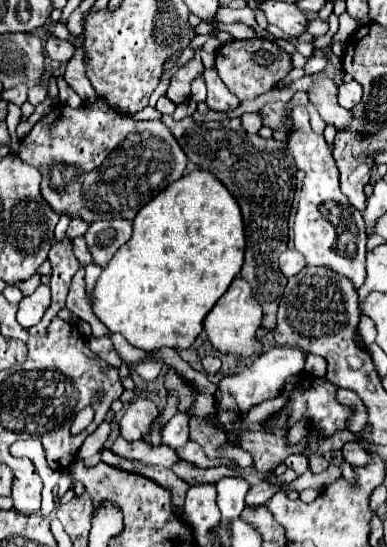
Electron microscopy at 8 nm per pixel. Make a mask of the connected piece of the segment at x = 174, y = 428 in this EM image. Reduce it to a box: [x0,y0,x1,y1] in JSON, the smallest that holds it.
[161,412,189,449]

